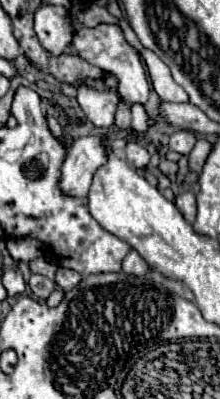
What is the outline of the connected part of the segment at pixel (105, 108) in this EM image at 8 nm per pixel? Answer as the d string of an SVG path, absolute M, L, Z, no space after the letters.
M107 74L105 84L109 86L109 90L105 90L105 92L91 90L87 86L79 86L77 102L83 110L83 114L87 116L87 120L91 120L97 128L107 130L113 126L115 108L119 102L119 92L117 92L117 78L115 76Z

